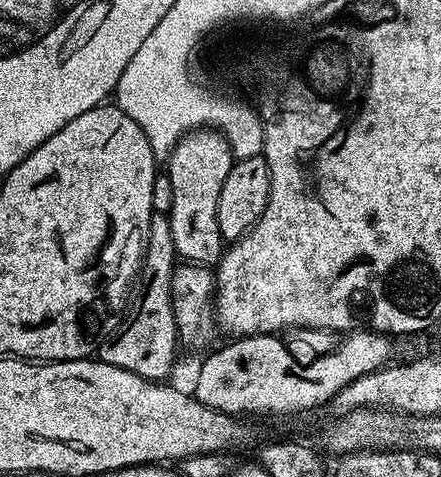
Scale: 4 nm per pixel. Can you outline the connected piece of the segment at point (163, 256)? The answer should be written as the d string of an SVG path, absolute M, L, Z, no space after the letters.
M154 214L144 236L146 256L142 259L142 276L130 303L130 312L114 327L114 332L96 347L97 358L108 365L128 369L145 379L165 380L174 367L180 340L176 317L172 311L172 279L178 250L172 241L169 214Z

